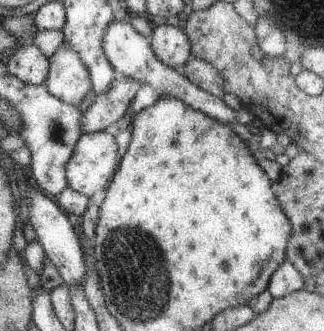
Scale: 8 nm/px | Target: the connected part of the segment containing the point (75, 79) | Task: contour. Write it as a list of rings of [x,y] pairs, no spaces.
[[[64,42],[49,59],[48,91],[64,103],[77,106],[93,89],[91,77],[76,50]]]

